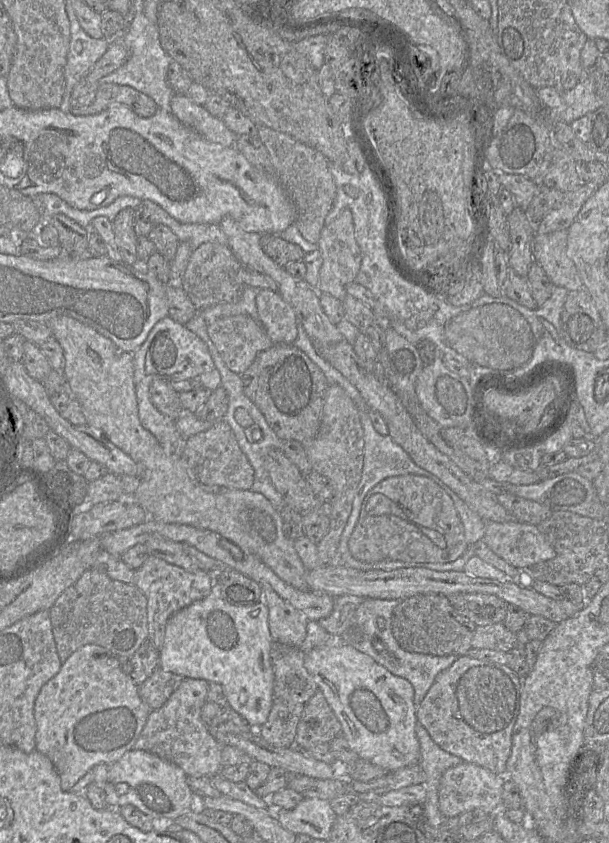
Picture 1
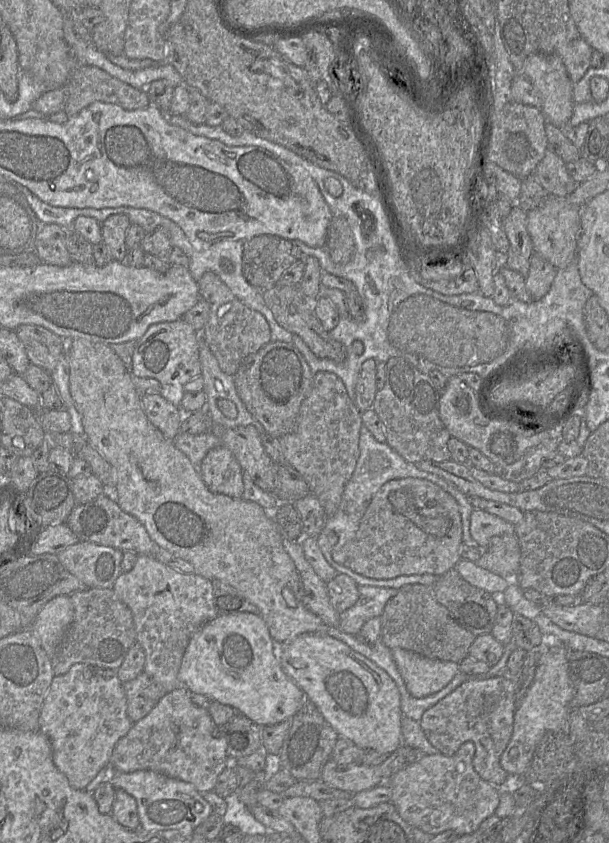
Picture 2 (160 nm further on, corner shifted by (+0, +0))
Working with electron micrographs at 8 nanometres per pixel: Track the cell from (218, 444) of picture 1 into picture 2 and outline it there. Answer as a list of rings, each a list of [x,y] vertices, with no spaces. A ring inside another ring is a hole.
[[[222,444],[206,454],[199,467],[199,473],[212,493],[232,498],[242,497],[243,469],[233,453]]]

